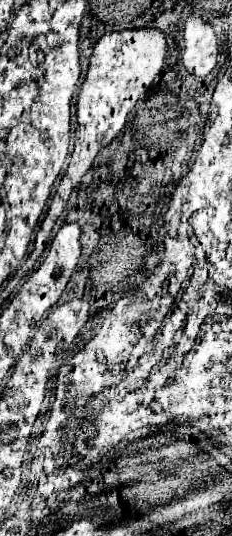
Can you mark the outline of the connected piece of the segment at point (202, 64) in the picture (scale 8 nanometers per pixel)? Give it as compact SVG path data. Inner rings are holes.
M187 19L183 25L181 61L187 71L211 71L215 68L215 33L203 19Z

